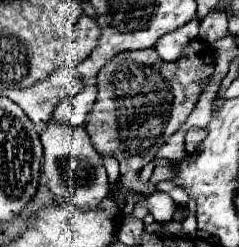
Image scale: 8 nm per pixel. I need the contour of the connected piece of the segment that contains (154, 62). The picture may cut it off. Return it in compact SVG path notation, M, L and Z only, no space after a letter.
M192 42L186 50L186 56L178 62L164 62L154 48L148 50L134 50L134 52L120 52L114 56L100 72L98 72L98 98L90 112L90 120L86 126L88 136L92 138L94 148L102 156L116 158L120 162L120 182L126 190L136 194L152 194L158 188L154 184L142 184L140 182L140 170L152 162L158 154L158 148L180 130L180 126L186 122L190 112L194 110L198 98L200 98L200 82L206 80L206 76L212 76L216 66L214 50L206 42Z

